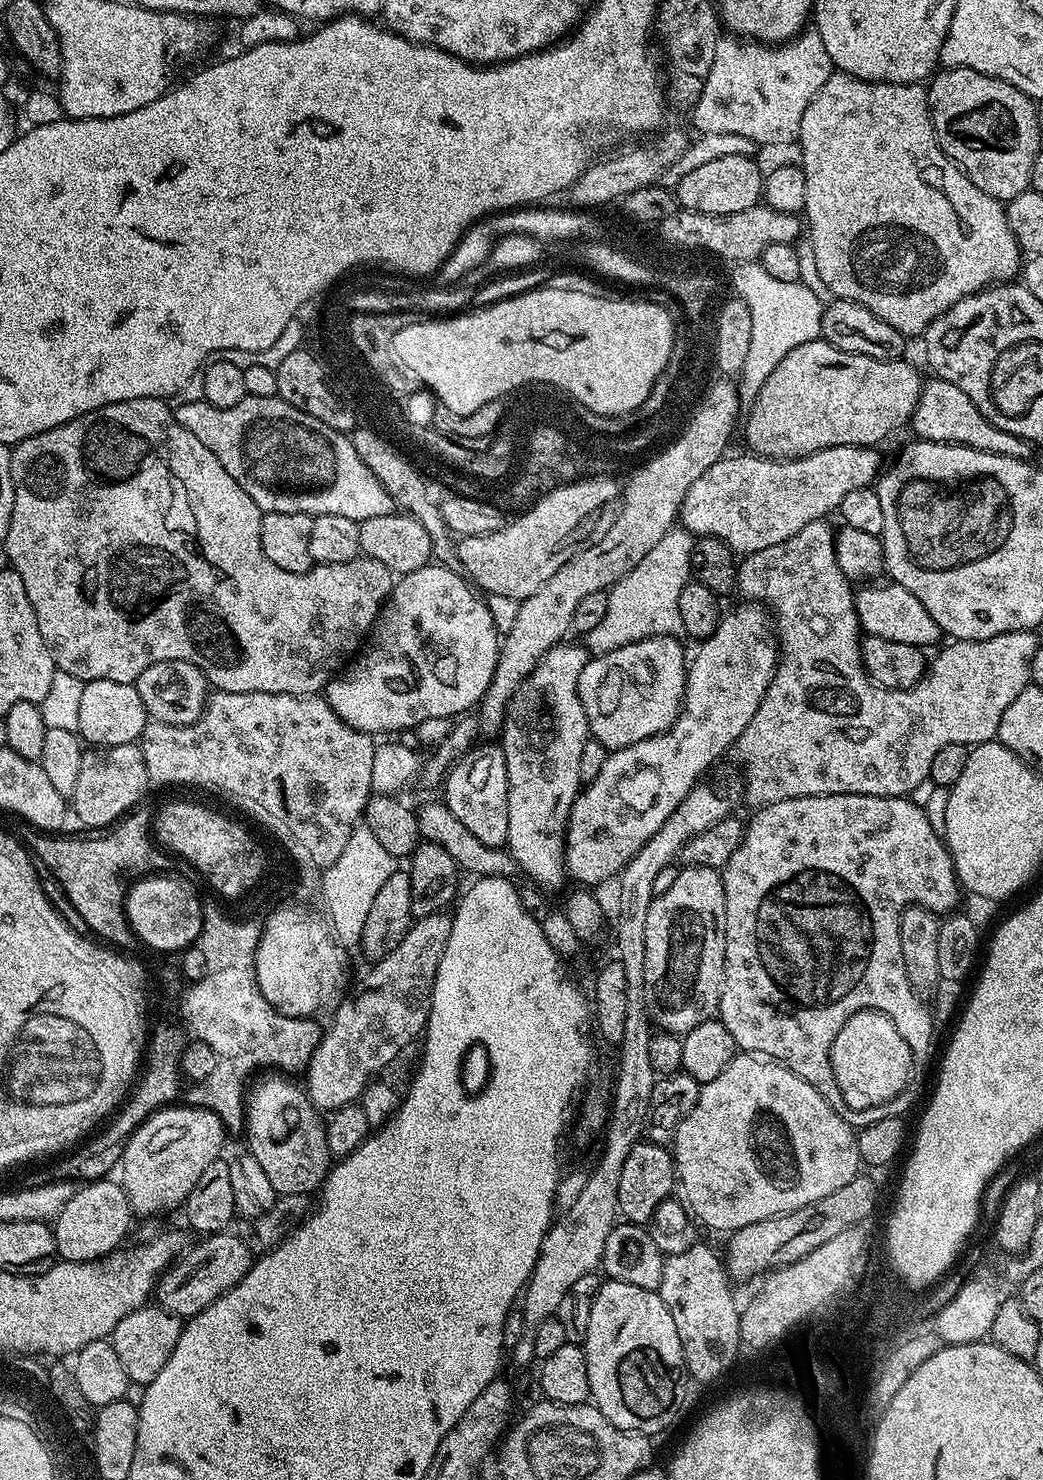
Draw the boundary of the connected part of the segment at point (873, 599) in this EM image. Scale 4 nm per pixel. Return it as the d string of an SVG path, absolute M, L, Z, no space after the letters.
M868 582L855 589L856 613L861 629L867 635L890 638L890 642L906 642L915 648L928 650L931 644L939 645L942 633L938 622L930 618L930 610L926 610L926 606L922 606L922 602L918 602L918 598L914 598L914 594L910 594L910 590L900 584L880 583L884 582Z

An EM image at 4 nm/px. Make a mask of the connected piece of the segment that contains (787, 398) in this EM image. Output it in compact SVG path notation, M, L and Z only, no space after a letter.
M823 338L819 340L811 340L810 342L802 342L802 346L794 346L794 350L790 350L790 354L786 354L786 358L782 358L782 362L778 362L778 366L774 366L774 372L770 374L770 378L766 378L766 382L762 386L762 390L758 390L755 400L751 401L748 412L748 421L744 424L744 436L748 439L748 444L753 453L763 456L770 460L797 460L803 456L814 454L818 450L826 450L834 446L846 446L847 444L859 444L861 446L879 445L879 440L884 440L899 424L907 425L912 417L914 406L920 397L922 387L922 375L912 364L907 364L907 359L899 360L879 360L878 358L866 358L862 354L850 354L846 350L838 350L833 344L828 344Z

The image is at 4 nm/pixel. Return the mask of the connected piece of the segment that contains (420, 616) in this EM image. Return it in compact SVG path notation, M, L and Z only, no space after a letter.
M430 562L426 567L401 576L393 583L392 594L385 600L383 608L380 610L380 616L376 619L376 623L373 624L366 643L361 647L355 659L343 671L333 675L332 679L328 681L328 687L323 689L322 695L334 710L334 714L338 714L338 718L342 718L342 722L346 722L351 728L359 732L369 734L394 732L394 734L400 734L405 730L415 730L419 724L426 722L430 718L456 718L461 713L475 709L494 678L500 645L501 641L498 639L498 629L496 620L492 617L492 609L477 595L473 585L464 576L452 573L441 564Z

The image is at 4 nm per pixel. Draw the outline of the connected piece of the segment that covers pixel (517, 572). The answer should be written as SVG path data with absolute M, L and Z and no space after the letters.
M602 477L595 483L577 483L575 488L565 484L548 492L527 510L521 511L515 517L517 520L509 519L494 534L459 537L457 552L465 566L464 576L484 594L514 598L518 602L530 598L552 574L562 570L566 562L573 560L579 552L589 551L600 543L604 531L610 530L609 524L603 520L608 517L607 505L614 498L617 489L618 483L615 480L604 483Z

